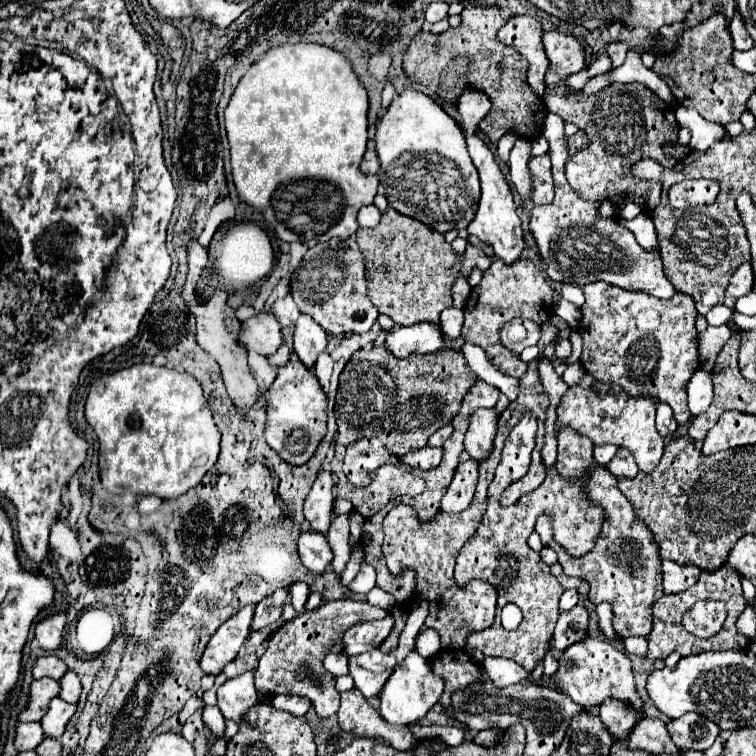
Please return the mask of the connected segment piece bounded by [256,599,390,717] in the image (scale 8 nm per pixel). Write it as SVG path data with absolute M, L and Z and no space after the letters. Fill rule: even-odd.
M356 599L328 601L328 603L322 603L314 611L304 611L302 615L284 623L280 629L276 629L272 633L270 645L268 645L266 653L260 657L258 667L256 667L256 687L270 695L278 695L278 693L306 695L312 701L312 705L320 717L334 715L340 705L340 693L334 689L334 677L322 667L322 659L328 653L344 651L342 635L354 623L384 619L388 615L390 615L390 609L382 609L382 607L370 605L368 601L356 601ZM300 667L306 667L308 671L312 671L312 675L318 677L318 685L296 679L296 671Z

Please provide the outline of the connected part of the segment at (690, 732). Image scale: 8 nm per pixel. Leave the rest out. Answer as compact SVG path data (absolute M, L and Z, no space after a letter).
M692 711L678 719L672 719L666 727L678 749L694 751L706 751L708 747L712 747L714 739L720 733L720 727L714 721Z

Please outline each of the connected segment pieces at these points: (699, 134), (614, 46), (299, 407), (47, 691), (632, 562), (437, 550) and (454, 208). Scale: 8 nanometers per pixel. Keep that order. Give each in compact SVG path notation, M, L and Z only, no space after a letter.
M686 107L676 109L676 121L680 123L680 127L690 129L690 133L692 133L690 147L692 149L708 149L710 145L718 143L720 139L730 139L728 131L722 125L708 123L694 109L686 109Z
M614 41L608 45L608 57L612 59L612 67L620 67L626 59L626 53L628 53L628 45L622 43L622 41Z
M292 357L284 367L278 369L274 383L268 389L268 405L266 405L266 427L264 437L266 443L290 465L304 465L316 451L318 443L326 435L326 405L328 395L318 383L318 377L312 369L304 367L304 363Z
M34 679L28 695L26 707L20 711L20 721L40 721L42 715L48 709L48 703L52 697L56 697L60 691L58 681L54 679Z
M562 427L558 433L558 461L556 471L566 479L580 479L582 491L590 501L606 511L602 529L594 541L590 553L582 557L572 557L568 551L554 541L552 521L538 521L536 531L542 537L542 545L550 547L558 553L558 561L562 563L566 575L582 577L590 583L590 601L592 603L610 603L612 605L612 625L620 637L634 637L634 635L648 635L650 633L650 607L658 601L662 591L662 571L660 571L660 555L658 545L654 543L652 533L636 521L634 509L628 499L618 489L618 479L606 469L600 467L592 455L594 443L570 427Z
M480 477L476 495L472 499L472 505L456 515L438 513L432 523L420 523L416 517L416 511L410 505L400 503L398 507L392 507L384 519L384 543L382 551L388 563L388 569L396 575L402 569L414 569L416 571L416 591L410 597L404 609L410 609L414 601L428 599L430 601L430 615L424 623L424 627L432 627L440 633L442 647L462 647L466 633L470 629L486 629L494 621L496 611L497 591L484 580L479 579L477 586L465 586L460 589L454 581L454 567L456 557L460 553L460 547L474 535L478 529L478 523L486 511L488 501L488 485L492 477Z
M404 89L400 95L396 95L396 99L388 105L386 113L378 119L374 141L376 141L376 151L380 159L380 169L382 169L378 177L390 207L394 207L402 215L422 221L424 225L440 233L468 227L468 223L476 215L478 201L480 201L478 171L468 155L460 125L444 111L444 107L436 99L416 89Z

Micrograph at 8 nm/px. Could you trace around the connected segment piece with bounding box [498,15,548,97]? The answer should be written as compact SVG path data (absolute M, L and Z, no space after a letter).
M530 15L510 17L508 23L498 31L502 43L510 43L528 59L528 85L542 97L546 91L544 73L548 69L548 57L542 47L542 25Z

